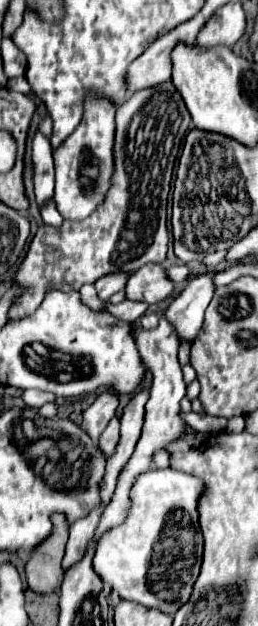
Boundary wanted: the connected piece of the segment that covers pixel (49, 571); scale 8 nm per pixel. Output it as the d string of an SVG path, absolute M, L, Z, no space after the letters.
M52 515L52 523L54 533L34 549L26 563L26 581L30 589L44 595L58 591L64 579L62 557L68 541L68 523L64 515Z

